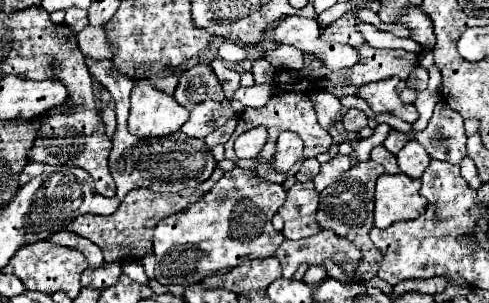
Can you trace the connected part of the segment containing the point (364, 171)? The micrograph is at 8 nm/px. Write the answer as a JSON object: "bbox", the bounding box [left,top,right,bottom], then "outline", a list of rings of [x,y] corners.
{"bbox":[316,161,384,281],"outline":[[[370,161],[364,163],[356,163],[348,173],[344,183],[332,185],[326,191],[320,193],[320,205],[316,211],[316,223],[320,227],[328,227],[332,229],[338,237],[346,237],[350,239],[360,251],[362,251],[362,259],[360,259],[360,269],[362,269],[362,281],[368,281],[376,275],[378,265],[382,261],[380,251],[374,249],[368,233],[374,227],[374,183],[378,179],[378,175],[384,173],[384,167]]]}

